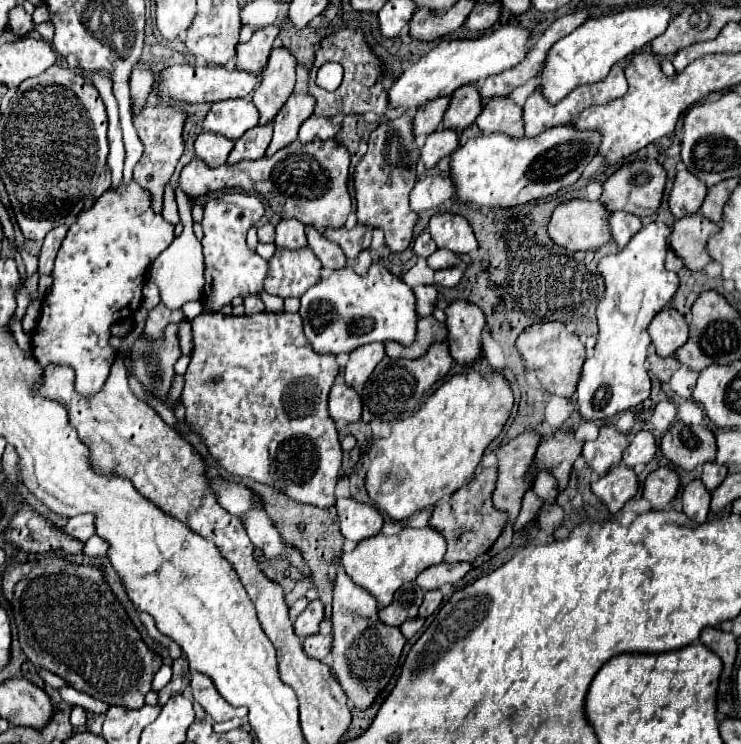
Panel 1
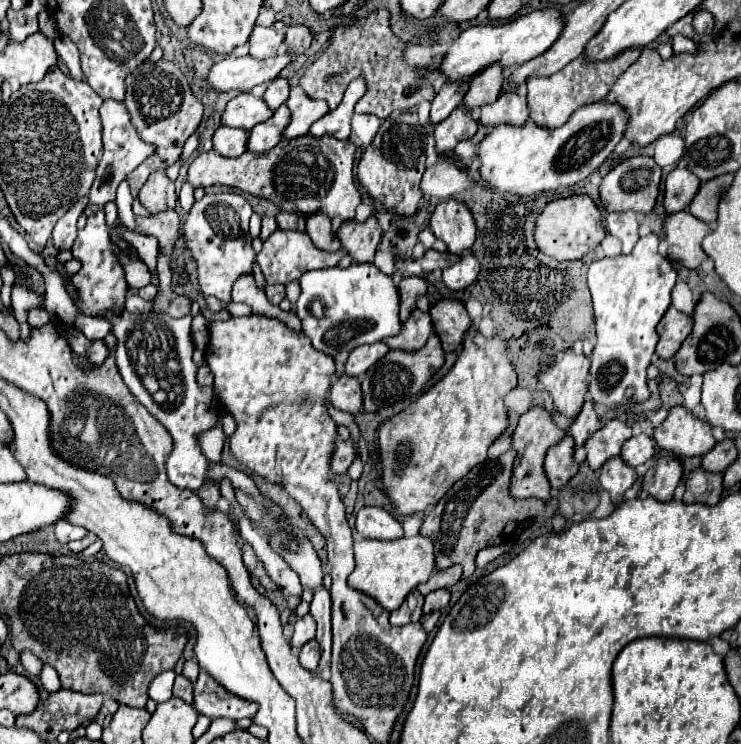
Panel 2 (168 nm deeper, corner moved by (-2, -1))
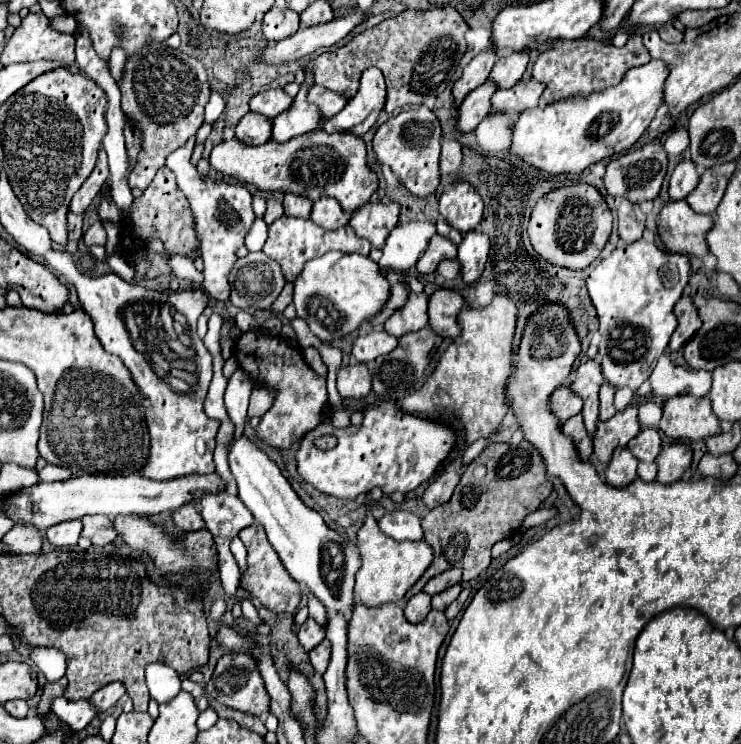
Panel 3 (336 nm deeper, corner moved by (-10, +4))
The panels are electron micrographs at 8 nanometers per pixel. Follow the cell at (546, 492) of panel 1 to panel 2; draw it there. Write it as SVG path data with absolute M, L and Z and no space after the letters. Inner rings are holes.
M564 438L556 446L552 446L546 454L544 470L554 492L566 486L566 482L578 472L578 464L572 458L572 446L574 446L572 438Z

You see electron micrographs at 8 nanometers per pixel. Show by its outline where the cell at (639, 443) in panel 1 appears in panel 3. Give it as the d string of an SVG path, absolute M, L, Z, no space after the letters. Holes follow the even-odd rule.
M642 429L630 443L628 449L638 461L654 461L660 453L660 435L656 429Z

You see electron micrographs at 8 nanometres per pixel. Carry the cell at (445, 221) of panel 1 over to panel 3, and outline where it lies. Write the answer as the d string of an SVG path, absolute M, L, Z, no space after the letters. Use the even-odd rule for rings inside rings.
M454 181L440 197L440 213L460 233L468 233L480 225L482 207L482 197L468 181Z

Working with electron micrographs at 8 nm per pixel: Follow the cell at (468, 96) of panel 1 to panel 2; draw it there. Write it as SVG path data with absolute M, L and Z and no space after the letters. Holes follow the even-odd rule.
M488 66L480 74L472 76L470 88L468 88L466 96L464 96L464 106L470 112L476 112L480 106L496 102L502 84L504 84L502 68L500 66Z

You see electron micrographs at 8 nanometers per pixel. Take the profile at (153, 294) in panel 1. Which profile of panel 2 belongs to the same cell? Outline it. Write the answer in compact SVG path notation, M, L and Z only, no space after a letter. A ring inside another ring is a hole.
M126 232L124 238L128 242L132 242L132 246L136 246L140 260L150 268L152 276L158 278L158 270L156 270L156 256L158 256L158 240L154 236L142 236L136 232Z

